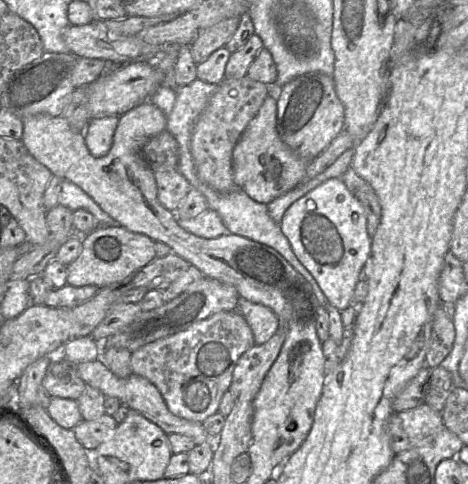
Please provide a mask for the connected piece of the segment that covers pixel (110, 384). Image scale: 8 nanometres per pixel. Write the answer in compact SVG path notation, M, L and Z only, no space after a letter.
M101 357L90 362L73 364L76 373L85 384L101 391L105 397L114 397L120 401L120 405L126 406L129 410L134 410L144 418L157 425L166 435L180 434L192 439L196 446L213 442L202 427L202 423L196 423L179 418L173 415L167 408L162 396L154 385L147 379L131 374L126 378L115 376L102 362Z

